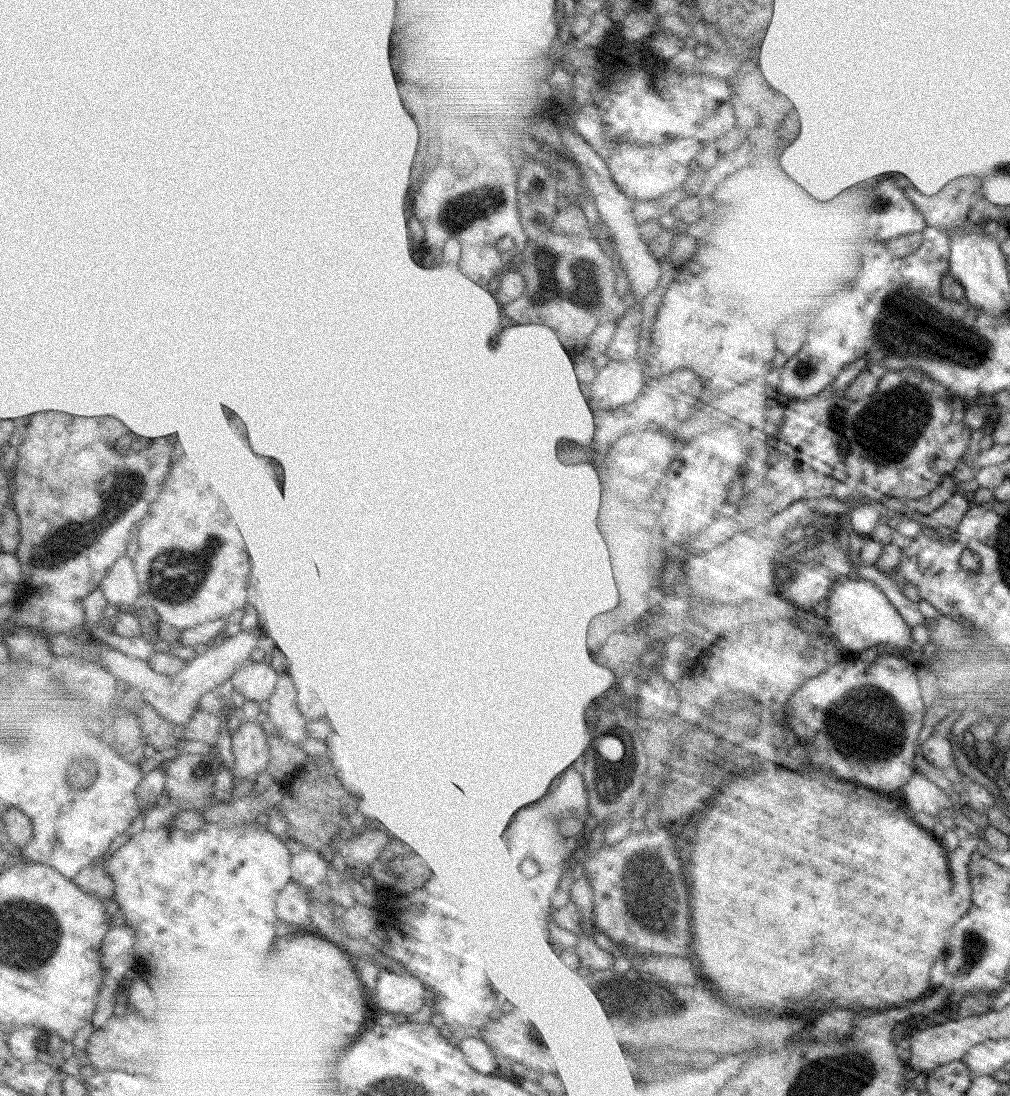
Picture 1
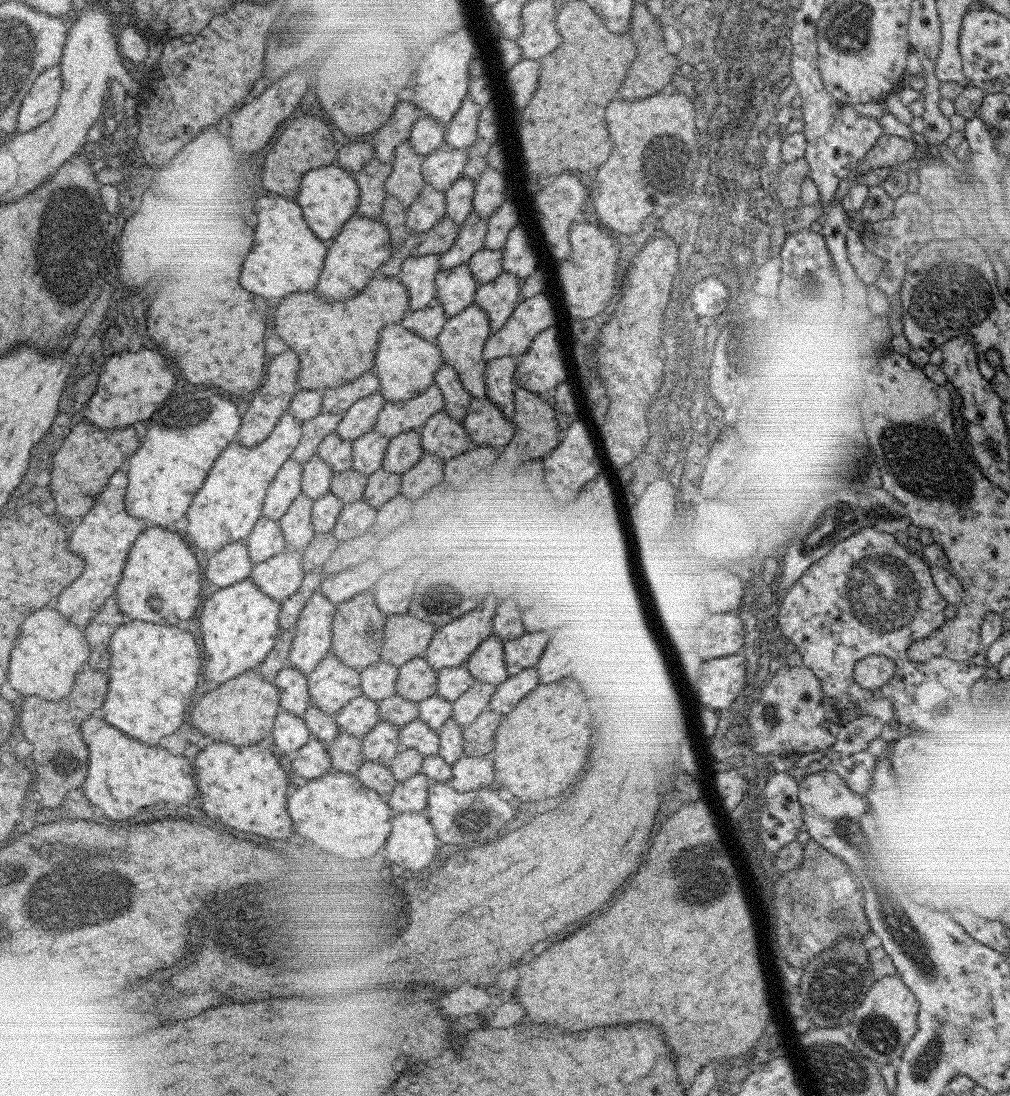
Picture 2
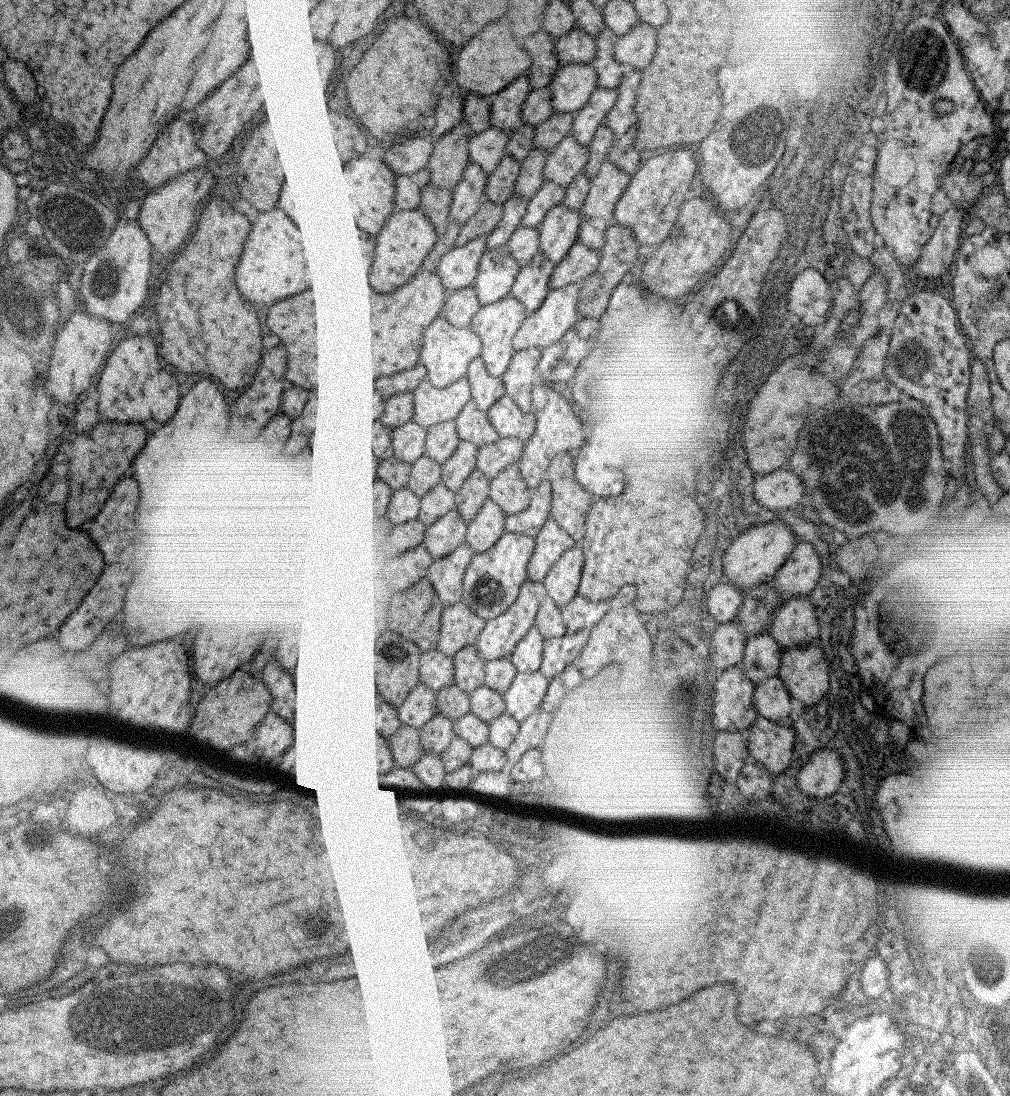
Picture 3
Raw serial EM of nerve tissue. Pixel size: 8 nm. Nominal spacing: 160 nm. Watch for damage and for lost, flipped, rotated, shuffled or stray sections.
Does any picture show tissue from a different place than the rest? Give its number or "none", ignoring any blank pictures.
1

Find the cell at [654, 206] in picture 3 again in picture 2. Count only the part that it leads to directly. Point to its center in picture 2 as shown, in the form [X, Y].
[550, 212]

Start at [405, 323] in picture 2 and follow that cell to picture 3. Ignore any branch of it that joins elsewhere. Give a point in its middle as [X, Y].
[460, 307]

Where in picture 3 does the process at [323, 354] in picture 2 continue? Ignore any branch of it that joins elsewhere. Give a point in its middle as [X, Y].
[377, 336]

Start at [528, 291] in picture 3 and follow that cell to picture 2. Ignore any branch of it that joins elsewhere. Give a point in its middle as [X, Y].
[500, 299]

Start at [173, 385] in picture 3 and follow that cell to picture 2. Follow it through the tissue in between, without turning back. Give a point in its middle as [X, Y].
[134, 384]

